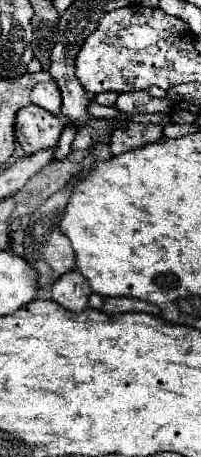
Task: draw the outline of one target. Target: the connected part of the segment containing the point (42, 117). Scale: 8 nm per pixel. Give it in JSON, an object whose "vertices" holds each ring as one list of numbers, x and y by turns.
{"vertices":[[28,104,16,114,16,140,20,142,26,154,34,154,44,148,52,148,58,144,62,134,62,120,58,116,40,110,34,104]]}

